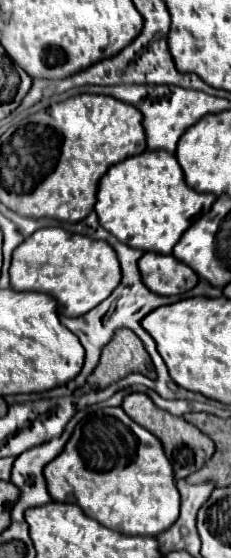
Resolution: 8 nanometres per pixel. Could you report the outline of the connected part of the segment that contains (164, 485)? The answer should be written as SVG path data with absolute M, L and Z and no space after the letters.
M103 408L79 422L63 452L45 466L43 474L53 500L75 502L85 510L85 514L121 534L157 536L165 532L179 516L179 492L175 488L171 462L163 454L161 442L133 422L121 408Z

